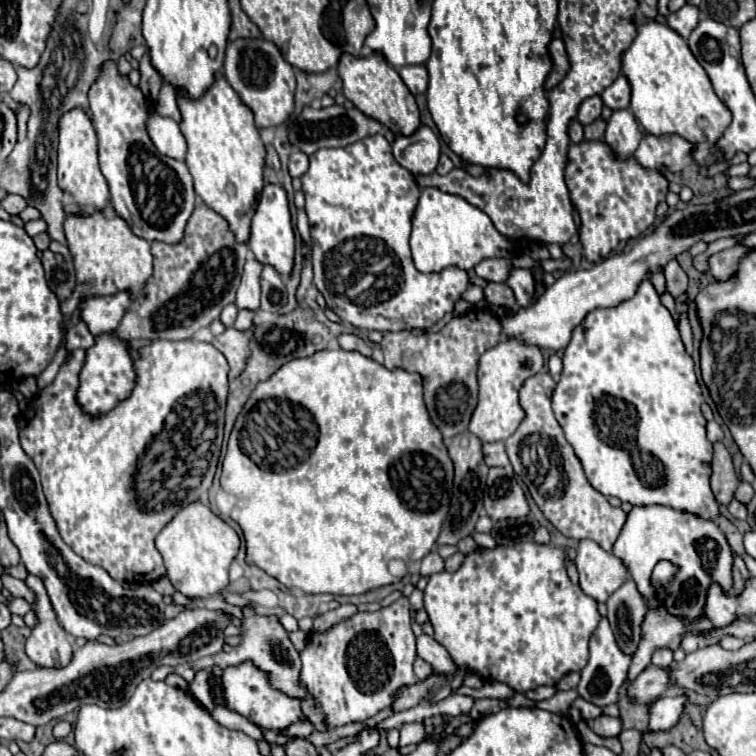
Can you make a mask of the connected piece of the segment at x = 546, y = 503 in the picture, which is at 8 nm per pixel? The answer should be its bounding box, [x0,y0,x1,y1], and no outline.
[505,373,625,551]

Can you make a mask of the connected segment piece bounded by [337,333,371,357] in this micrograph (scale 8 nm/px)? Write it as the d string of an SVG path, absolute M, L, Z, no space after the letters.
M341 333L341 335L337 337L337 341L339 341L339 345L341 345L343 349L347 349L347 351L359 351L359 353L371 357L371 347L369 347L361 337L357 337L357 335Z

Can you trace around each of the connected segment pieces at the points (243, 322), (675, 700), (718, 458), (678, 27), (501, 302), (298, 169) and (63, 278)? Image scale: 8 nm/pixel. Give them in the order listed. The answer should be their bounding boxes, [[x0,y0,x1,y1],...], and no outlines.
[[233,309,255,331],[649,695,687,729],[711,443,739,505],[667,5,699,39],[485,283,517,309],[289,151,309,177],[41,249,77,301]]

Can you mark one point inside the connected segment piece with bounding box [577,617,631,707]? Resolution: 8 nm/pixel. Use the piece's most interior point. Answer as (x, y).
(606, 671)

